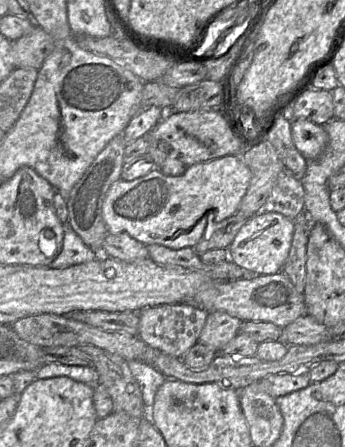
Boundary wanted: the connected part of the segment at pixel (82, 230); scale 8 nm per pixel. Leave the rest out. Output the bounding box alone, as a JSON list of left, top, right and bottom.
[66,133,125,253]

